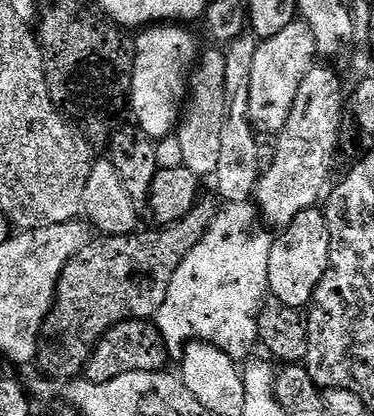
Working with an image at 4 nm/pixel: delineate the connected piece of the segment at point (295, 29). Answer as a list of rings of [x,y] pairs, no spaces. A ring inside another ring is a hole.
[[[296,19],[280,35],[258,41],[258,50],[253,60],[251,83],[251,123],[259,134],[277,135],[292,115],[292,103],[296,103],[296,91],[316,64],[314,35],[309,23]]]

